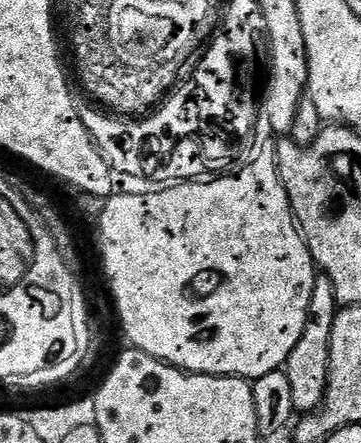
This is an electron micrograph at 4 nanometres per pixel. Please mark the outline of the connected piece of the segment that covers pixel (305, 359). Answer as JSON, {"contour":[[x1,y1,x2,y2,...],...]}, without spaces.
{"contour":[[323,276,317,277,314,292,310,296,310,312,306,320,306,328,302,332,302,340,294,344,294,352,290,352,287,362,282,367,286,380,290,380,290,393,294,399,297,415,312,413,322,404,326,396,330,368,330,336,334,332,337,309,338,303,332,281]]}

